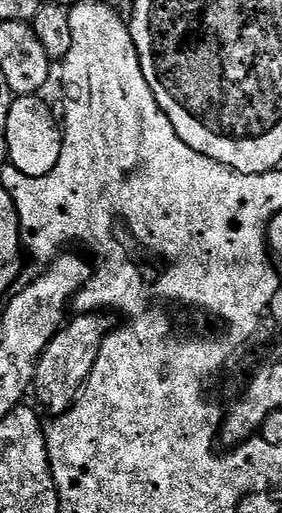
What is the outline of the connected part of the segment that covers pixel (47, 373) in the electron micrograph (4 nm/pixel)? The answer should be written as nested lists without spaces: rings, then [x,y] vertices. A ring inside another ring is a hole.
[[[80,313],[75,317],[77,319],[69,318],[46,345],[32,378],[31,390],[34,395],[36,391],[35,402],[41,408],[44,406],[46,410],[52,411],[53,416],[63,415],[80,398],[94,369],[94,361],[98,361],[102,341],[114,327],[114,323],[108,320],[111,318],[104,313]]]

